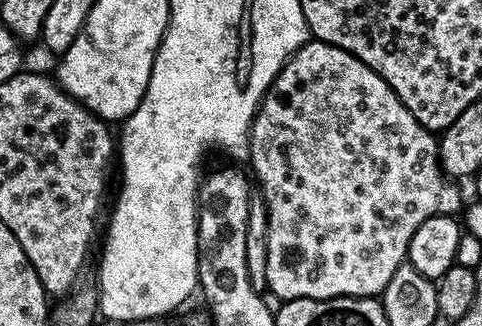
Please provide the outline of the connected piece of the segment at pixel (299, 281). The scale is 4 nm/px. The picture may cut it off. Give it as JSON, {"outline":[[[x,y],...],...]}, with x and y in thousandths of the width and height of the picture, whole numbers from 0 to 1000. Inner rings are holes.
{"outline":[[[643,120],[618,160],[602,175],[581,209],[581,227],[575,230],[560,255],[560,267],[550,279],[548,298],[539,307],[539,322],[531,331],[531,362],[523,368],[523,399],[515,417],[515,494],[523,518],[531,528],[531,543],[539,552],[539,580],[535,567],[537,601],[548,610],[548,632],[556,641],[556,730],[552,733],[552,887],[562,908],[579,911],[583,926],[608,923],[610,917],[693,917],[695,911],[776,911],[786,914],[795,902],[801,868],[809,868],[809,856],[817,844],[817,831],[826,831],[826,819],[840,810],[846,785],[846,761],[851,758],[851,733],[859,733],[859,709],[867,709],[867,696],[876,696],[876,684],[884,684],[884,672],[894,666],[911,666],[915,660],[938,660],[948,647],[954,629],[954,580],[944,552],[932,549],[921,521],[913,515],[913,488],[909,479],[909,433],[900,417],[898,399],[884,396],[867,377],[867,365],[859,365],[859,353],[836,316],[826,304],[826,291],[813,270],[793,245],[784,227],[774,218],[759,193],[751,193],[732,163],[720,163],[714,150],[693,144],[674,126],[658,126]]]}

